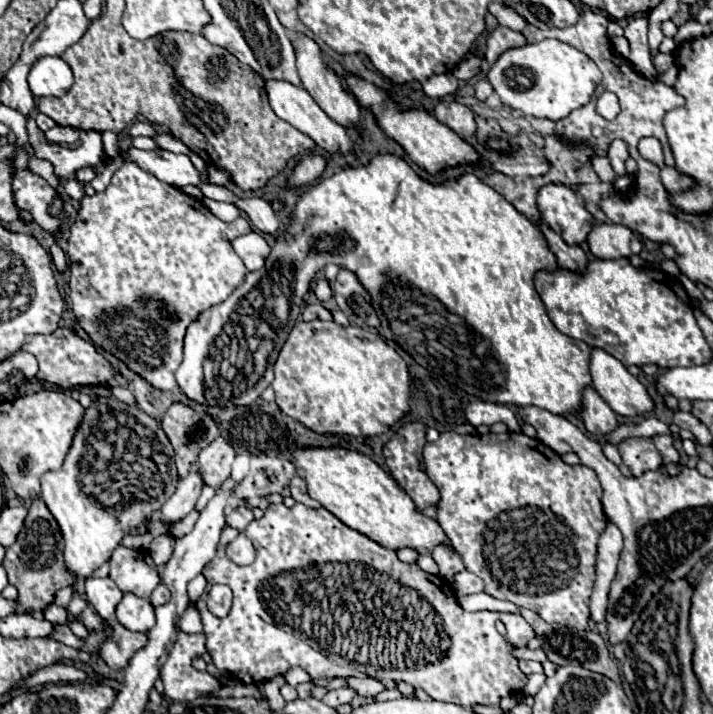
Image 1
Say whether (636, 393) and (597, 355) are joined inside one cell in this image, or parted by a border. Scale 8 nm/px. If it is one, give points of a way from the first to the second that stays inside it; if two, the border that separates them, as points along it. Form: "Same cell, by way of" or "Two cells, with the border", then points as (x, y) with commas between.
Same cell, by way of (607, 361)

